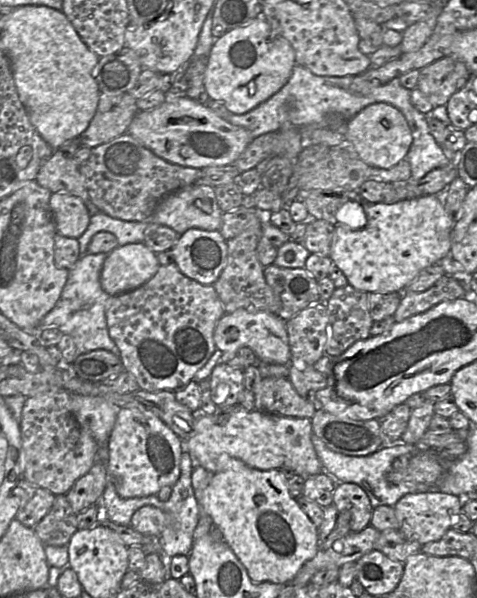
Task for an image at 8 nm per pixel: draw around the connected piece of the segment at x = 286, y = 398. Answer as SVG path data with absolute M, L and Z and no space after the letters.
M263 378L253 394L257 411L309 419L316 412L315 406L297 393L288 378Z

